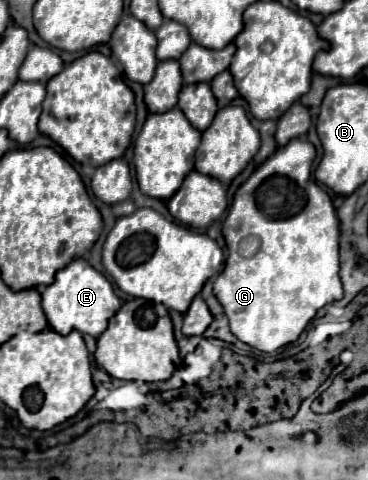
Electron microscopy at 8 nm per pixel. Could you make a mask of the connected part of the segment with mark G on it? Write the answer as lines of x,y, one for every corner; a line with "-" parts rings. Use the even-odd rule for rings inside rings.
292,139
286,147
278,147
234,195
230,211
224,219
222,233
228,245
228,259
224,271
214,281
214,295
224,307
226,317
230,319
232,333
246,345
260,351
276,351
292,341
304,331
310,319
326,303
342,299
342,283
338,277
338,217
330,197
324,189
312,183
312,161
316,149
306,139
-
244,237
258,237
260,249
252,257
242,257
238,245

